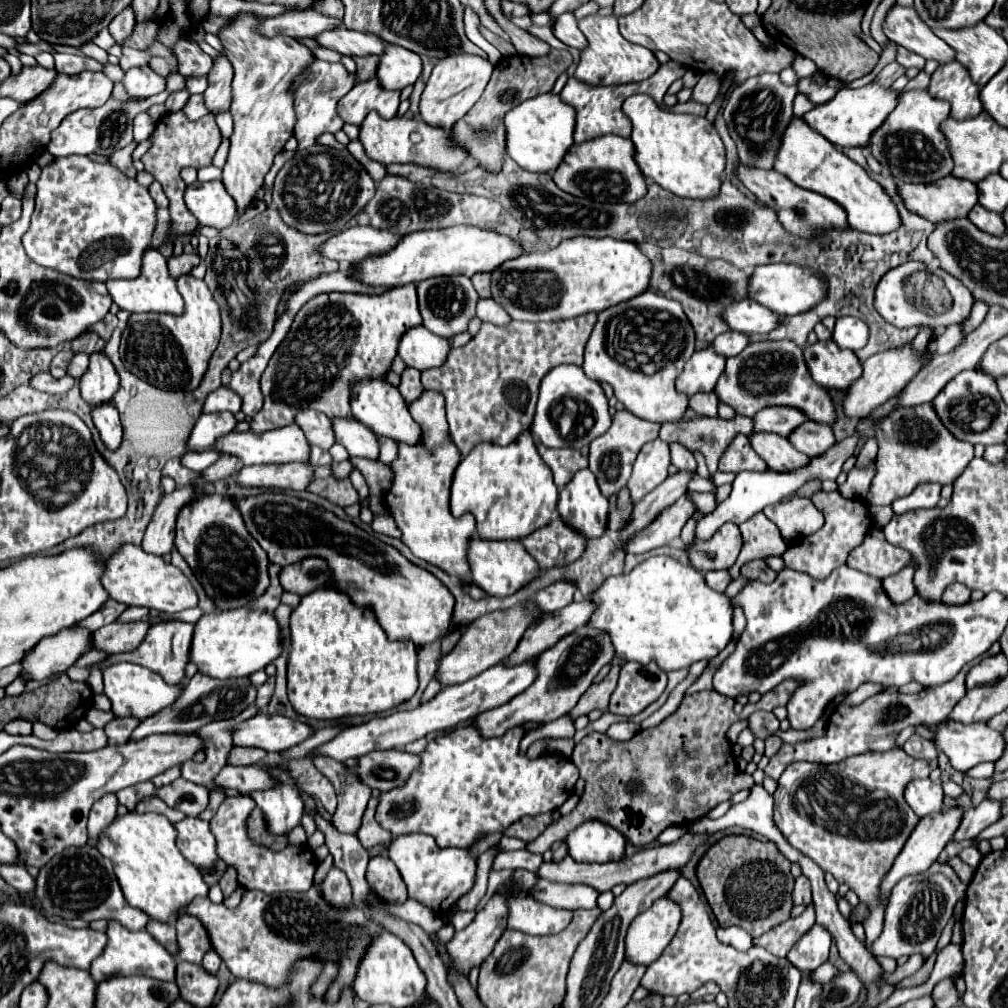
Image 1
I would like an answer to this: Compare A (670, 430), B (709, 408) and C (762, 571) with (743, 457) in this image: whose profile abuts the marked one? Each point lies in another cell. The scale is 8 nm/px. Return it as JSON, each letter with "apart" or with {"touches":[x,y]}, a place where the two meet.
{"A":{"touches":[727,447]},"B":"apart","C":"apart"}

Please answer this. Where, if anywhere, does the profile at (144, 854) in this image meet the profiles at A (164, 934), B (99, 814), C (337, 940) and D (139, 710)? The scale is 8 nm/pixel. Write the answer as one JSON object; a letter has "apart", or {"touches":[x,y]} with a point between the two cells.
{"A":{"touches":[161,921]},"B":{"touches":[105,829]},"C":{"touches":[192,901]},"D":"apart"}

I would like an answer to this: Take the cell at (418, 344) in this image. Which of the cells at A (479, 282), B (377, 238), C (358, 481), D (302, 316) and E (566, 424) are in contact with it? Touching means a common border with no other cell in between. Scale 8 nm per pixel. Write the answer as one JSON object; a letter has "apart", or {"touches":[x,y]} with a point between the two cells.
{"A":"apart","B":"apart","C":"apart","D":{"touches":[402,334]},"E":"apart"}

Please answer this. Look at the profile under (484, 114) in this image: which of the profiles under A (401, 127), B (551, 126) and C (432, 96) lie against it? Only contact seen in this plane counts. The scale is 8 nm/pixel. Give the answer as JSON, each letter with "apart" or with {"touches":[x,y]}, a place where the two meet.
{"A":{"touches":[456,144]},"B":{"touches":[512,109]},"C":{"touches":[476,100]}}

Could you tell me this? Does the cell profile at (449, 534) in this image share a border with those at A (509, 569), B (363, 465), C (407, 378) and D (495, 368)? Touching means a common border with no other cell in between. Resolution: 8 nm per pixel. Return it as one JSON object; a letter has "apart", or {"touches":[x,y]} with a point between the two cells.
{"A":{"touches":[466,558]},"B":{"touches":[392,479]},"C":{"touches":[417,397]},"D":{"touches":[446,418]}}

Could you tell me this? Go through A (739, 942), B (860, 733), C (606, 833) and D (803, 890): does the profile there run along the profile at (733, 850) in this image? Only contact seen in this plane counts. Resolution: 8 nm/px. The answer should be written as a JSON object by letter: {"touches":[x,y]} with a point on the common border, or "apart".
{"A":{"touches":[733,925]},"B":"apart","C":"apart","D":{"touches":[792,892]}}

